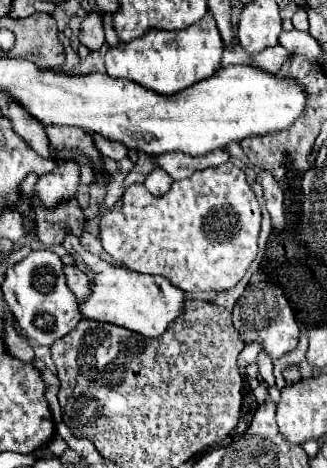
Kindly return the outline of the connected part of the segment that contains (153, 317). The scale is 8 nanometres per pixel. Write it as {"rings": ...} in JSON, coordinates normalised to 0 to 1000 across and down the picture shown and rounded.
{"rings":[[[205,502],[193,524],[223,545],[229,571],[242,571],[272,592],[272,605],[278,605],[278,630],[242,643],[242,669],[254,682],[346,690],[346,694],[401,703],[437,720],[474,724],[474,720],[492,720],[498,707],[517,699],[517,690],[560,669],[566,630],[560,622],[511,605],[511,596],[480,588],[474,592],[431,588],[388,571],[339,566],[333,558],[266,541],[229,502]]]}

